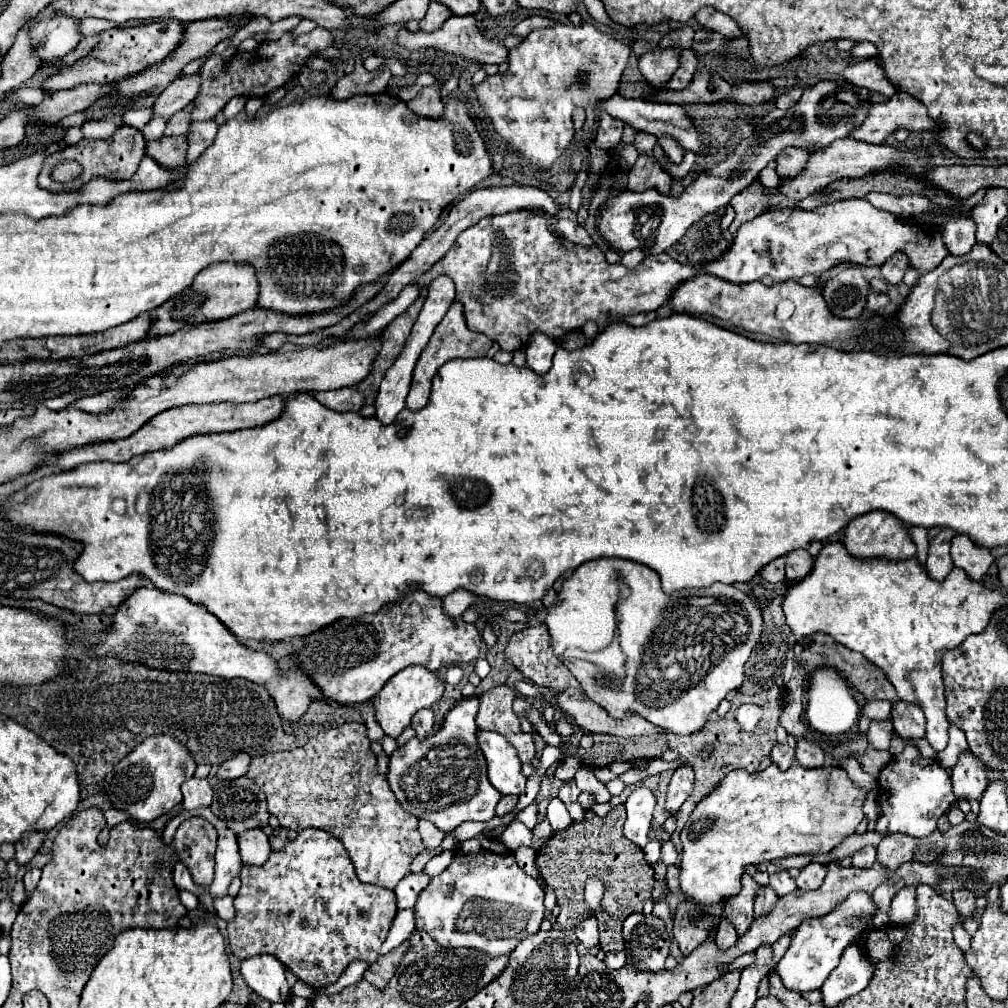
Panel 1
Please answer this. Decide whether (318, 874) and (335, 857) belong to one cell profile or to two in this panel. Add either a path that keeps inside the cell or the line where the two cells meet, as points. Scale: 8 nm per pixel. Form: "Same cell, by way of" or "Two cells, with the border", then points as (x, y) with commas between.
Same cell, by way of (327, 866)

